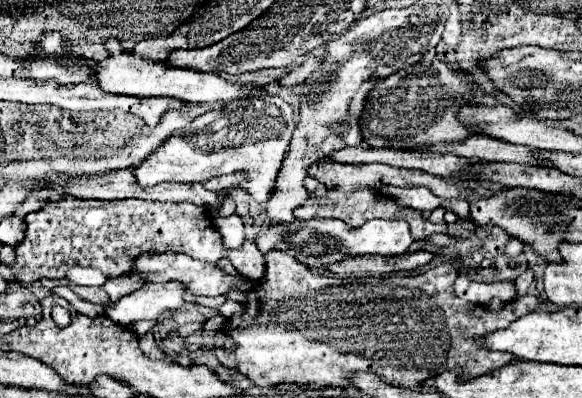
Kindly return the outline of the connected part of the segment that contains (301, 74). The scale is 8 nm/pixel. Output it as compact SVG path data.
M309 58L305 64L293 68L289 74L285 74L285 76L279 80L279 84L283 84L283 86L295 86L295 84L301 84L301 82L303 82L303 80L305 80L319 64L321 64L321 58Z

